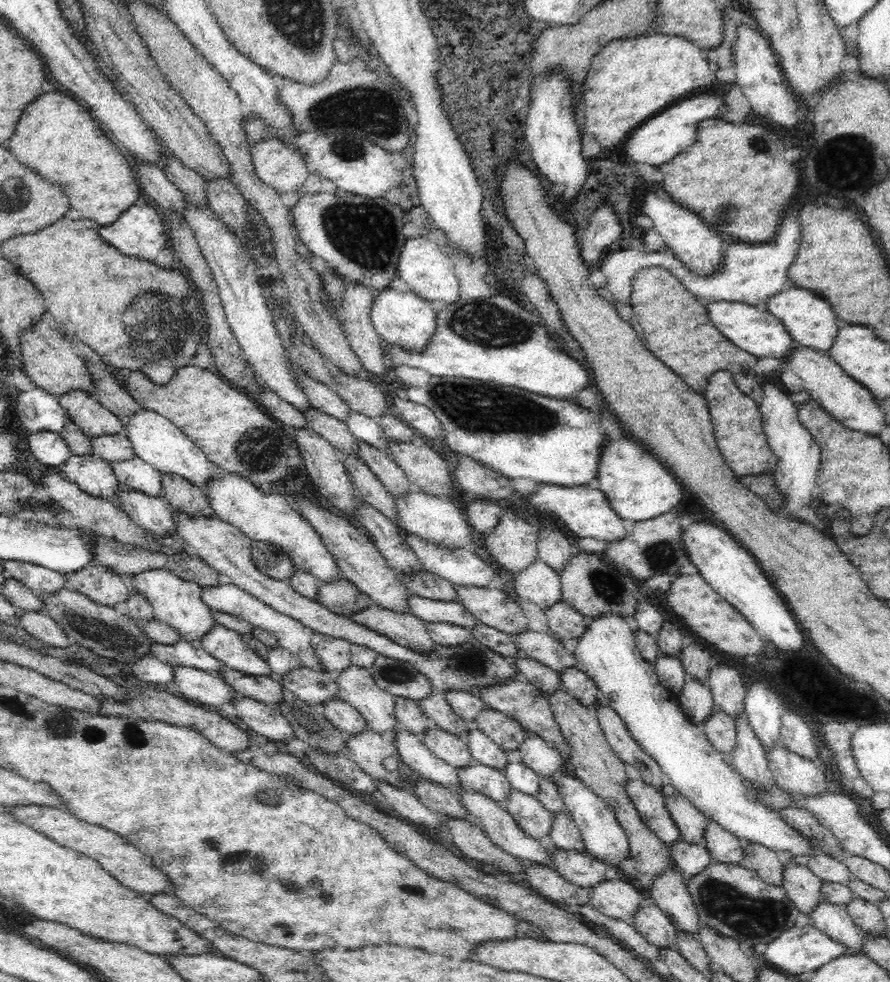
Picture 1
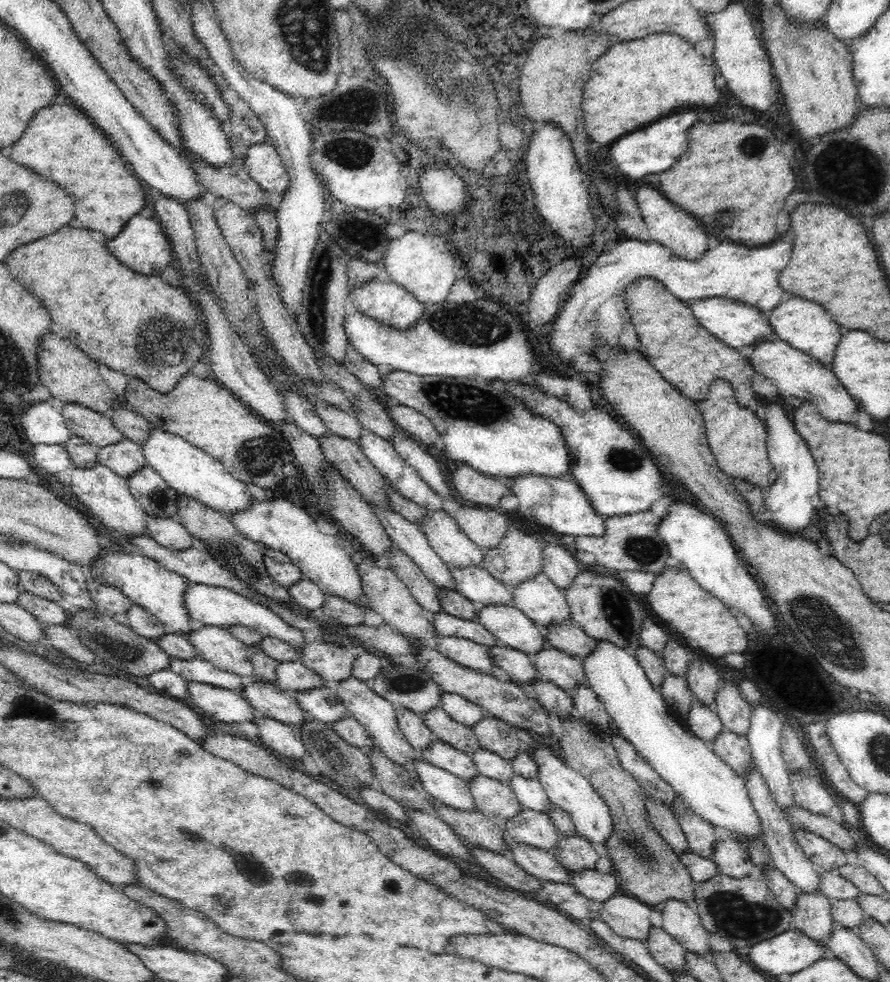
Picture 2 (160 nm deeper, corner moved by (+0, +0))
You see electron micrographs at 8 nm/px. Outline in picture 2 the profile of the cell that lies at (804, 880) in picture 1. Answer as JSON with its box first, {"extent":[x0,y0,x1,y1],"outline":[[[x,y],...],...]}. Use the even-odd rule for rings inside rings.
{"extent":[792,889,835,944],"outline":[[[820,889],[816,892],[800,891],[792,913],[796,930],[820,944],[827,944],[835,920],[831,913],[831,899]]]}

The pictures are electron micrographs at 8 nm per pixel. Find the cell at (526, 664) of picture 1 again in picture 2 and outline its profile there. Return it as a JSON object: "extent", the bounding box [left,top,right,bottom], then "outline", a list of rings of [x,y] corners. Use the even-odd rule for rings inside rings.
{"extent":[530,678,574,720],"outline":[[[540,678],[530,686],[536,691],[537,700],[548,714],[556,714],[561,720],[574,717],[572,716],[572,695],[570,692],[556,687],[552,683],[542,682]]]}

